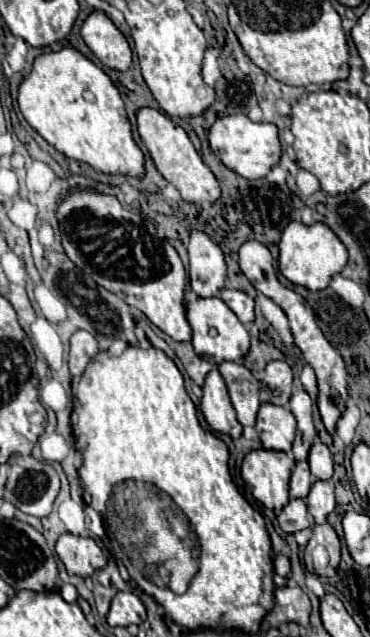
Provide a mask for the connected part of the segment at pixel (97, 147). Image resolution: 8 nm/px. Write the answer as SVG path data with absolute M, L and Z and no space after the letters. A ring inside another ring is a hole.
M65 45L59 51L51 51L51 53L43 53L35 57L33 69L29 71L29 75L25 75L25 79L19 85L17 103L27 123L63 155L83 161L103 173L113 173L113 175L125 173L133 177L143 177L143 153L131 137L131 123L127 119L125 105L117 87L113 85L113 81L107 77L107 73L101 67L97 67L91 59L87 59L75 47ZM83 91L91 91L95 99L87 101L83 97Z

